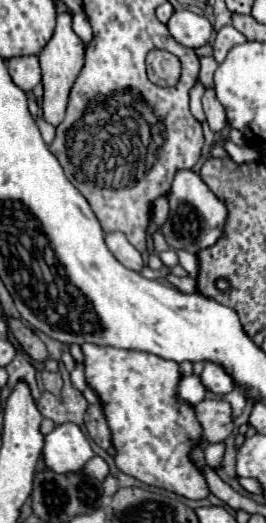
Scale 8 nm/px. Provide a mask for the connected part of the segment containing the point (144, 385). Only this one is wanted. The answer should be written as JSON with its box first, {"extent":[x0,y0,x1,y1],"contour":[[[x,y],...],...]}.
{"extent":[81,344,209,500],"contour":[[[81,344],[81,350],[85,356],[83,364],[85,364],[87,386],[97,392],[105,418],[111,428],[113,446],[117,450],[115,454],[117,468],[137,478],[139,482],[171,490],[189,500],[203,500],[209,494],[209,486],[203,472],[195,466],[195,462],[189,456],[191,450],[199,446],[203,430],[199,428],[195,408],[189,402],[181,400],[177,394],[177,386],[181,380],[179,364],[147,352],[135,352],[123,348],[99,348],[97,344]]]}

